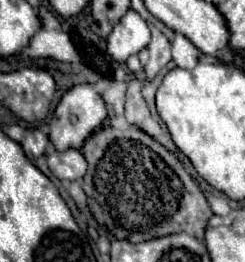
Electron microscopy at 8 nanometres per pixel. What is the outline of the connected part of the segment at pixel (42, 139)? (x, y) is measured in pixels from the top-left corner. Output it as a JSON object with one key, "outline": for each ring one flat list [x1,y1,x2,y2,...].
{"outline":[[32,129,32,131,26,131,20,145,22,145,28,159,38,159,46,153,46,149,50,147,50,141,42,129]]}

